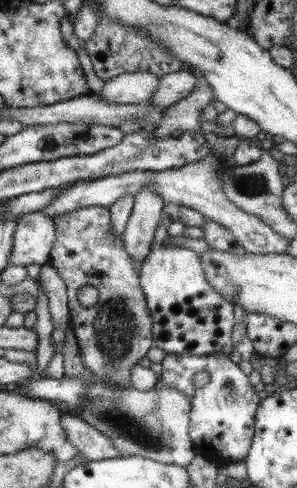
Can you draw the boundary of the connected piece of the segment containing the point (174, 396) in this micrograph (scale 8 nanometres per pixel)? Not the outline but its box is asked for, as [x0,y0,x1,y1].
[16,377,196,467]

